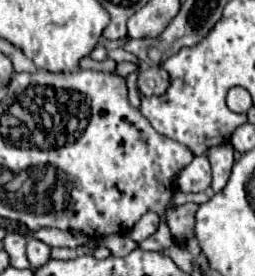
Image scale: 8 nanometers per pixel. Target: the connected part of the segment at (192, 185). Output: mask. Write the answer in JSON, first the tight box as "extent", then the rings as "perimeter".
{"extent":[175,154,211,192],"perimeter":[[[205,154],[195,156],[193,162],[189,166],[185,166],[183,172],[179,172],[179,176],[175,180],[175,186],[181,192],[205,192],[211,186],[209,158]]]}

